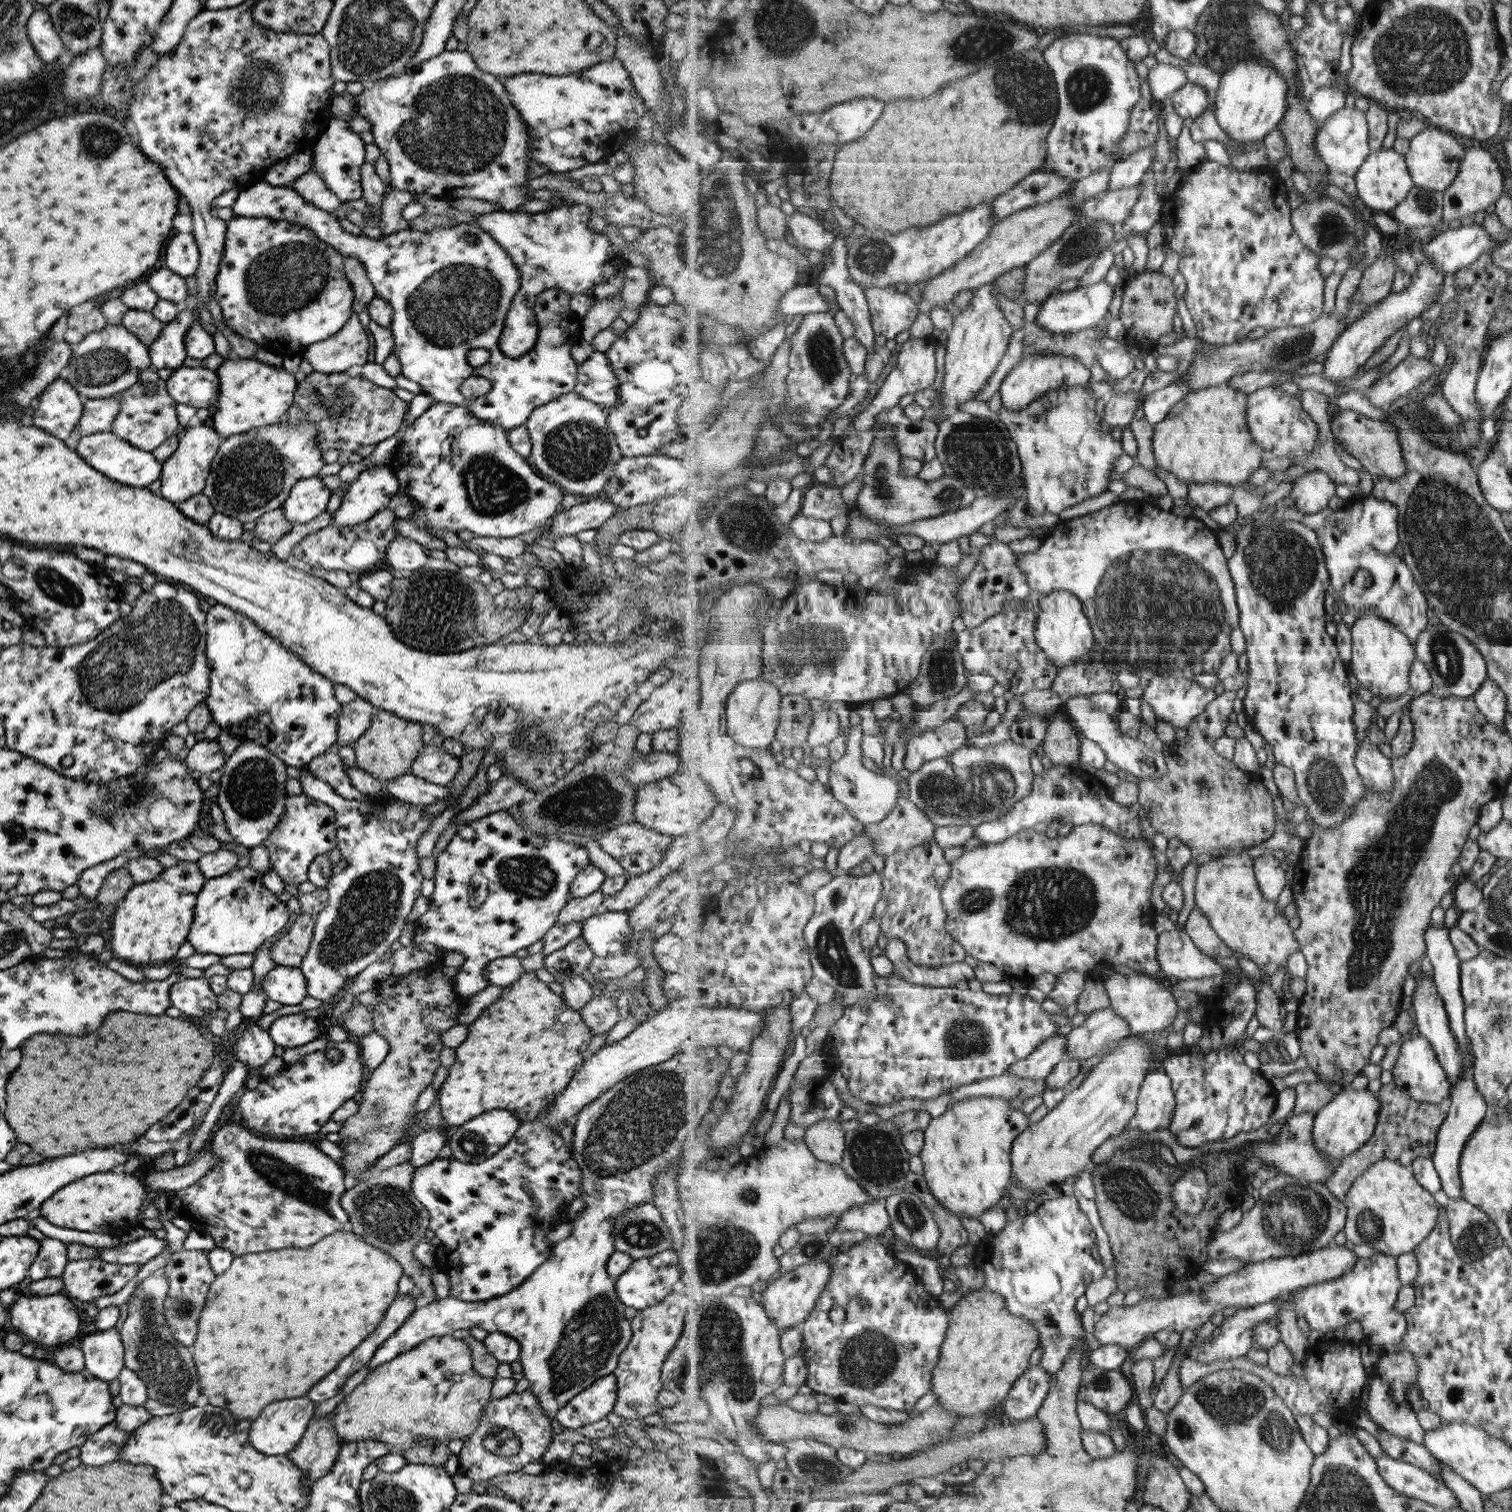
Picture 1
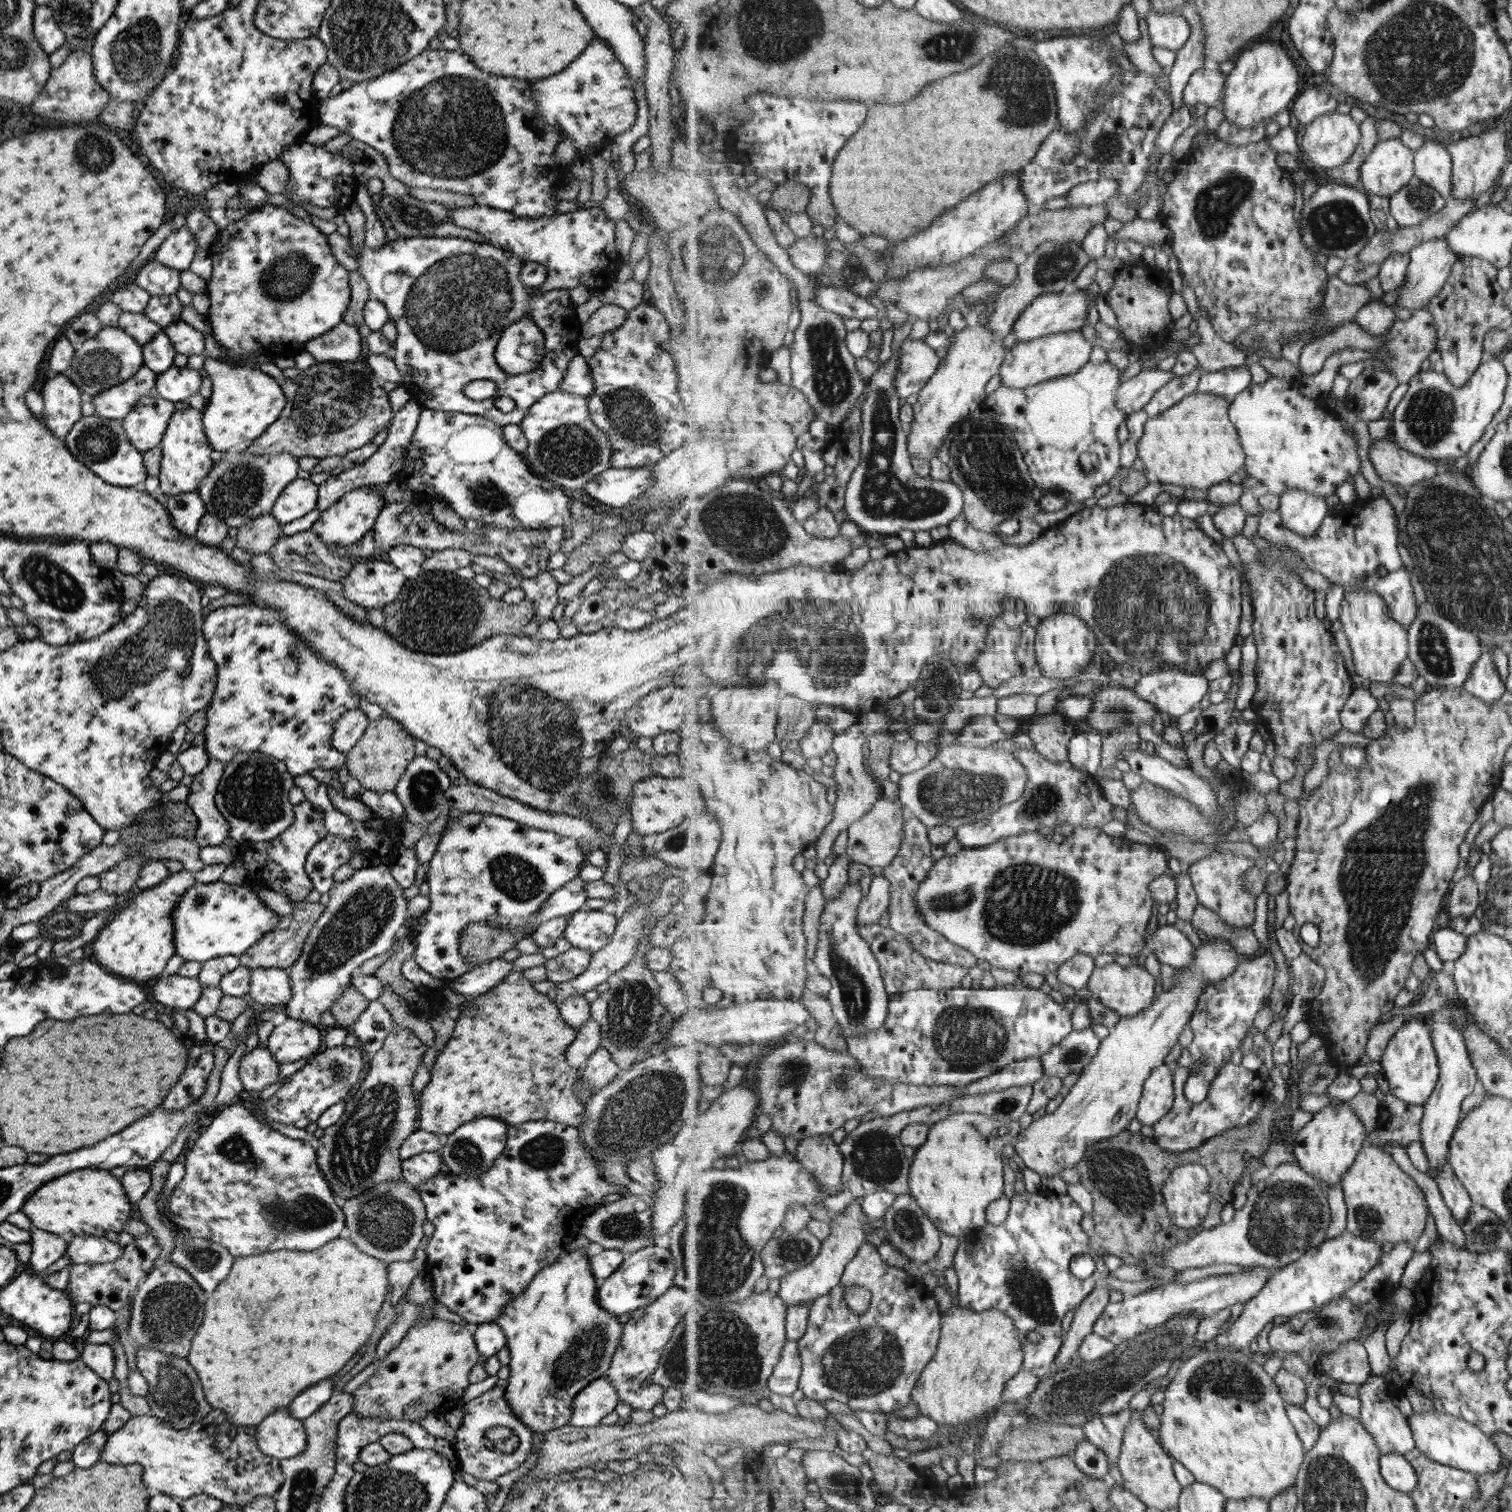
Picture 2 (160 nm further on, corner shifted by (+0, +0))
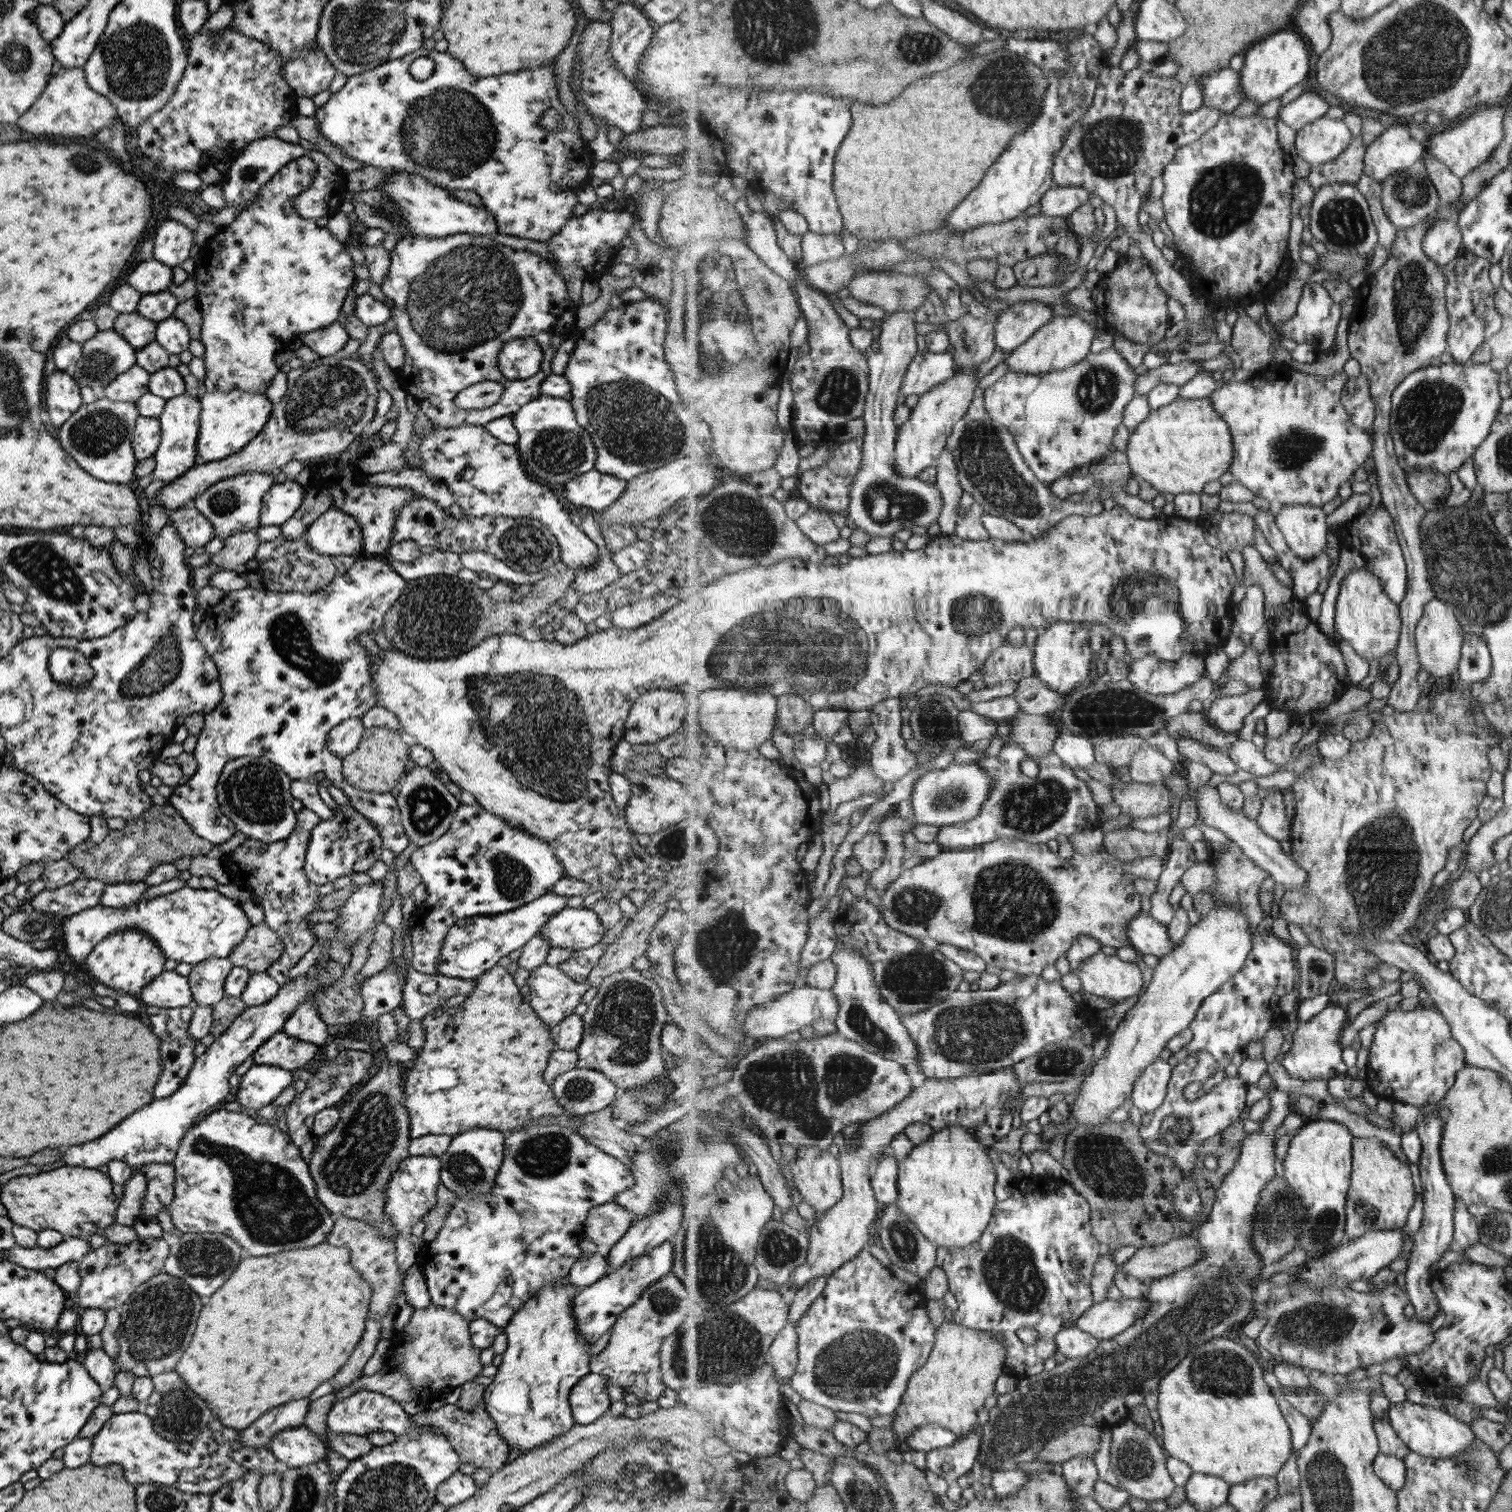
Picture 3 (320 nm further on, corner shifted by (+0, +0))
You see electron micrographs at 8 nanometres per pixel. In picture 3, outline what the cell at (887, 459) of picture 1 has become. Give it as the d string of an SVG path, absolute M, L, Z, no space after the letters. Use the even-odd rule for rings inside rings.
M897 311L888 313L881 320L878 338L880 347L868 357L870 364L870 394L867 395L866 411L862 417L863 467L855 477L851 491L851 505L845 514L851 525L862 529L871 537L893 536L899 530L914 526L930 531L933 522L938 522L943 514L945 502L943 493L935 485L927 484L919 478L901 477L897 473L897 446L900 427L895 424L894 414L902 394L902 384L917 351L917 321L914 312Z

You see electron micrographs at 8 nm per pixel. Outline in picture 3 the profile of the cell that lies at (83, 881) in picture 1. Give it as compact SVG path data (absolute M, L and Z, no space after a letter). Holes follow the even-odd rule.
M77 878L54 889L40 890L22 903L23 908L66 917L97 906L104 885L103 881L95 878Z

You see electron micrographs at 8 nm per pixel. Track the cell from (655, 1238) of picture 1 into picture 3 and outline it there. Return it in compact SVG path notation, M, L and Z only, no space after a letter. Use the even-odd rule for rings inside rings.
M614 1201L589 1208L584 1223L583 1235L590 1238L602 1250L617 1244L623 1233L633 1224L629 1211Z

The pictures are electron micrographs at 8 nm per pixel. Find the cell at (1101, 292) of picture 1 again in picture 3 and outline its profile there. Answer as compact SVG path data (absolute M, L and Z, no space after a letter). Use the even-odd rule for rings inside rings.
M1037 300L1015 302L1002 313L994 324L994 340L1003 352L1011 353L1027 342L1053 317L1053 310Z

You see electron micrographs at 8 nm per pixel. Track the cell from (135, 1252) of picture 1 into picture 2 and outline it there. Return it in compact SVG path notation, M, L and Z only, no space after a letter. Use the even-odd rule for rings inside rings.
M77 1235L67 1238L62 1257L73 1264L101 1264L116 1261L127 1246L117 1245L109 1236Z

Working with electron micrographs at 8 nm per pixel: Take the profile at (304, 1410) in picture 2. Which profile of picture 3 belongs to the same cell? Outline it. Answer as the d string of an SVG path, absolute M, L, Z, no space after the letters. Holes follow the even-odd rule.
M305 1398L267 1410L263 1416L259 1416L255 1422L251 1422L247 1428L240 1431L239 1443L249 1448L266 1447L275 1433L302 1425L305 1412L309 1410L309 1404L311 1402Z

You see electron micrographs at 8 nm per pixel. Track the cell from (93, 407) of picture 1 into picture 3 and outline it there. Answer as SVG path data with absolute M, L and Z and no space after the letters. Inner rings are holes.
M133 365L120 372L103 389L103 397L112 401L134 402L148 392L147 383L150 374L140 366Z

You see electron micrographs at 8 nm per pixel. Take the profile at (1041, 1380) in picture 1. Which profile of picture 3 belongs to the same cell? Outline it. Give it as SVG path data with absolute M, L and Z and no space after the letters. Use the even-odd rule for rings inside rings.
M977 1430L961 1437L954 1446L927 1453L926 1467L947 1482L959 1481L975 1468L975 1459L983 1452L981 1444L983 1444L983 1437Z

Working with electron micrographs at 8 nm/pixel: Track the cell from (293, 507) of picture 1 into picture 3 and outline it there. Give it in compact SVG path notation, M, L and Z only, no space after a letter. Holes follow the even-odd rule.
M285 481L273 484L261 496L261 510L259 510L259 526L279 527L285 520L289 520L295 510L302 504L302 498L308 489L295 481Z

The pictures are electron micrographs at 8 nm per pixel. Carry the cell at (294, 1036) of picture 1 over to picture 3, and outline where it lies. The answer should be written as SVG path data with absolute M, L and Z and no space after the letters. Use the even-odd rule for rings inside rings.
M282 1030L272 1034L252 1052L253 1065L275 1066L285 1071L302 1069L317 1052L316 1044L287 1036Z

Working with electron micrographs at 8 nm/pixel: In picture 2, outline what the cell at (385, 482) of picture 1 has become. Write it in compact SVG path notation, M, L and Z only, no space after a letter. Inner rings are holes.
M359 488L351 490L339 497L336 502L326 510L321 511L319 518L312 525L312 532L315 533L326 544L333 544L339 549L342 546L355 544L363 535L371 529L380 510L386 505L383 499L384 490Z

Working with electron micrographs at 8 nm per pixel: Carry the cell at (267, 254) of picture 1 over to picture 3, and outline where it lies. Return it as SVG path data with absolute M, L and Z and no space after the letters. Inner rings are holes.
M299 157L281 167L254 196L246 208L242 209L228 226L217 230L214 235L205 241L200 247L199 254L196 257L196 264L192 273L192 279L195 285L194 297L199 305L201 313L200 331L198 340L203 345L202 360L204 364L205 375L200 383L201 392L229 392L230 390L244 390L245 392L265 392L271 379L279 368L275 365L275 354L286 348L287 345L295 340L301 333L319 330L333 324L338 319L344 296L355 280L352 265L354 262L350 259L350 254L346 246L339 244L334 236L327 230L327 227L315 225L314 219L304 219L299 216L294 209L294 198L303 192L316 175L316 164L307 157Z

